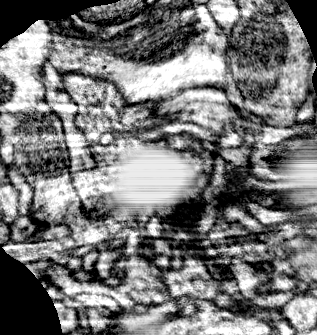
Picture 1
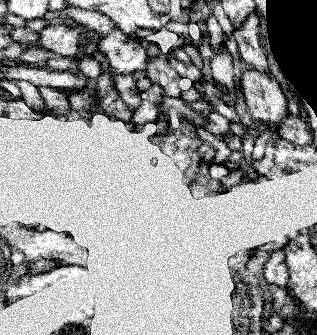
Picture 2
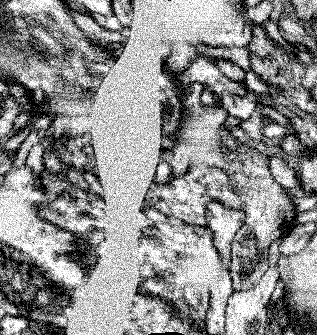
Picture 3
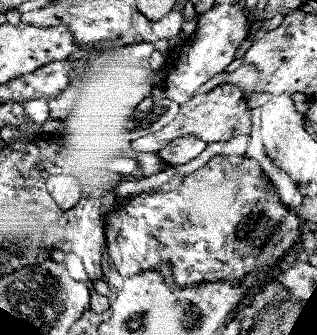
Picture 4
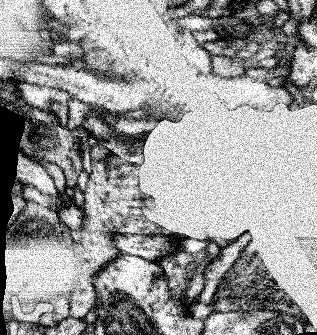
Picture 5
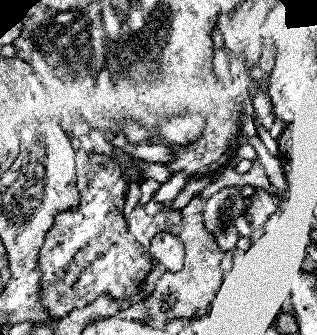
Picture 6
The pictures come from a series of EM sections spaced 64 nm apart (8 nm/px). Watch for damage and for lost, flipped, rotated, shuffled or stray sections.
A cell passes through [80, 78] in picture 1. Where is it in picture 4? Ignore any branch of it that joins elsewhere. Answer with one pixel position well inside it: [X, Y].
[223, 224]

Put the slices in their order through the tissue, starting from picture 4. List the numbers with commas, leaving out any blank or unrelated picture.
4, 6, 3, 1, 2, 5

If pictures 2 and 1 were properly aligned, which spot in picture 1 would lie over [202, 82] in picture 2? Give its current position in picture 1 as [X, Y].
[116, 296]

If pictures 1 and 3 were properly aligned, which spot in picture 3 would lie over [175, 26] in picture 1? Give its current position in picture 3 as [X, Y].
[12, 278]

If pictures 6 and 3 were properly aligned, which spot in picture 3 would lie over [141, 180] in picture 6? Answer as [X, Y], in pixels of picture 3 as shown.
[87, 156]

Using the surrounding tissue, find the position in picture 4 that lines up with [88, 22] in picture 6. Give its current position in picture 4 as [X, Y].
[9, 282]

